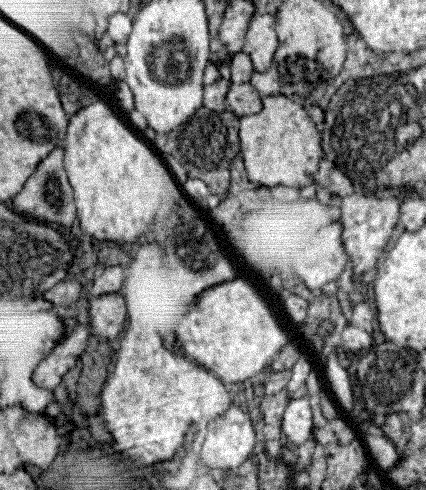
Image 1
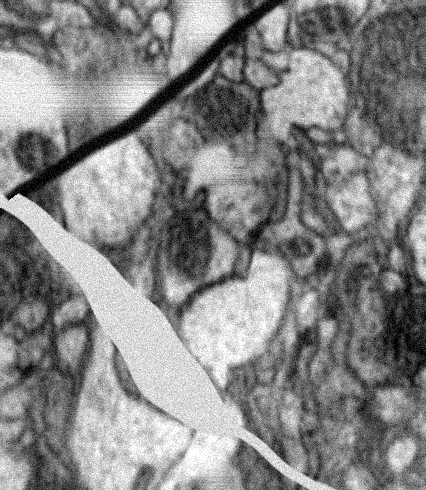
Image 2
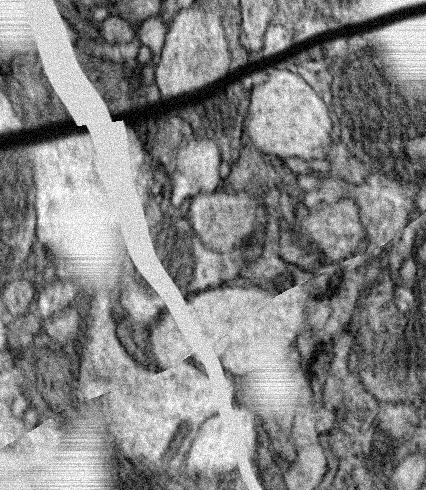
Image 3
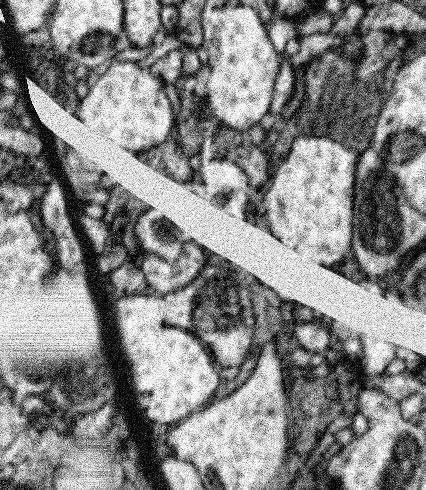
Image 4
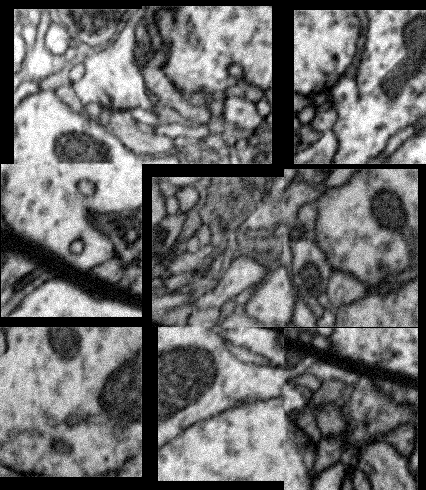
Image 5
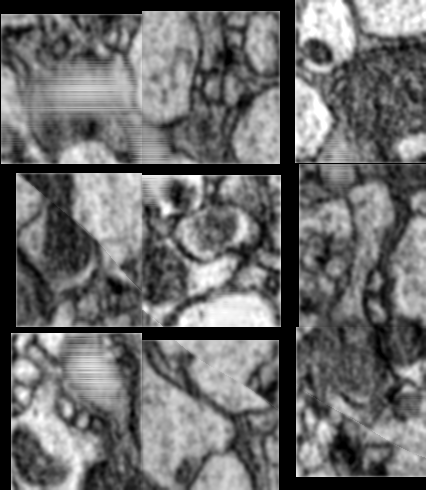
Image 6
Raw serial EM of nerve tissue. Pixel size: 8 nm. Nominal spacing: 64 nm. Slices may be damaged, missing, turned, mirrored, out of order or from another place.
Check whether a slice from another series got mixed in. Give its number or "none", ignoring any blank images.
5

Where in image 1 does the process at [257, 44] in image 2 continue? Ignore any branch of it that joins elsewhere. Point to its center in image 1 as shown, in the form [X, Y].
[241, 69]

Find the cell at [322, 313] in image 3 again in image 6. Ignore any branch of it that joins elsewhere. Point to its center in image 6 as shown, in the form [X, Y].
[309, 321]

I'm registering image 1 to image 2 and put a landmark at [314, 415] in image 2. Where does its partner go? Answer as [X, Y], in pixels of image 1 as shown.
[320, 427]

